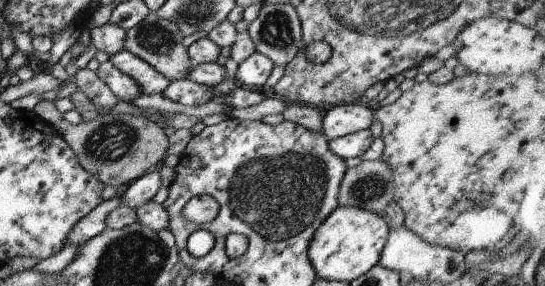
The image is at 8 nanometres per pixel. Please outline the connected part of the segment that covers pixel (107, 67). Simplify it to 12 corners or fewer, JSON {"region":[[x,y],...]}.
{"region":[[110,61],[92,64],[116,101],[141,96],[137,82]]}

